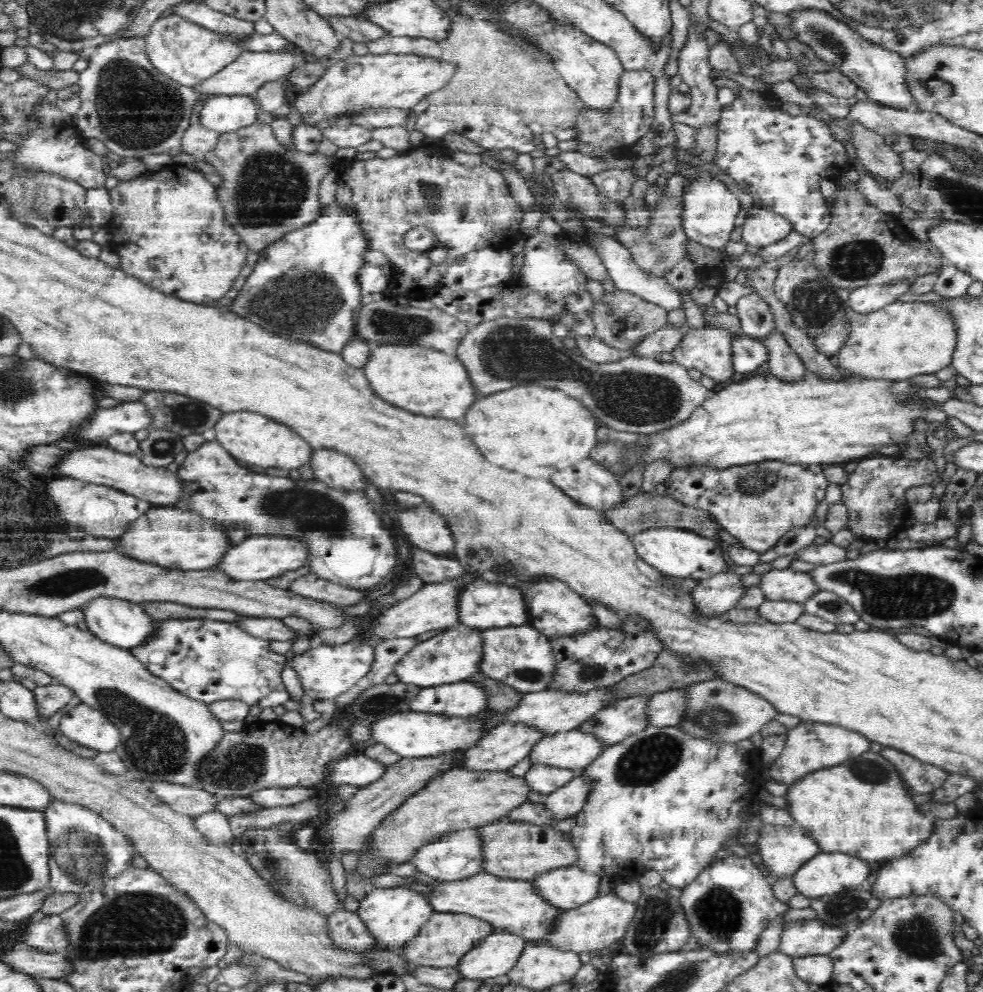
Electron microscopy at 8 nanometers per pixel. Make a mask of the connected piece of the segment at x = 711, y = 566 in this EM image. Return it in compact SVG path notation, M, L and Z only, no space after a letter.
M660 526L645 528L632 535L632 543L638 555L654 567L672 576L696 582L728 569L731 564L726 556L725 547L686 529Z

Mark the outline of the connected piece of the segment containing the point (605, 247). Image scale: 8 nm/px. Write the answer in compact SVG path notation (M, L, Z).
M600 235L596 242L593 247L602 253L609 276L618 290L642 297L668 311L681 308L680 297L672 285L668 284L668 280L663 276L643 272L635 264L628 248L612 238Z

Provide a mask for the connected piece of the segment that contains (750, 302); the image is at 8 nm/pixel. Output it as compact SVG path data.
M750 292L736 302L737 316L742 334L766 338L775 326L775 320L767 304L755 293Z

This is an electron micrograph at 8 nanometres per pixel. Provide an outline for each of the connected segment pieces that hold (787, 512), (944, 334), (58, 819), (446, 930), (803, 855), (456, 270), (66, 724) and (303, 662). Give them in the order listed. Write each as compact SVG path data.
M694 459L672 468L665 480L666 496L683 505L710 511L742 546L766 552L788 532L808 526L815 519L816 510L831 486L824 467L823 463L788 463L782 459L731 465Z
M895 300L880 310L866 316L855 316L850 310L846 313L852 317L852 334L849 344L840 354L836 354L834 363L846 369L854 369L857 373L867 377L879 379L900 380L932 374L952 365L957 345L959 342L958 319L952 307L942 305L940 302L910 302L910 300Z
M56 800L44 810L44 815L49 822L48 840L52 850L49 884L58 892L80 894L100 889L108 880L132 867L138 856L132 837L89 808Z
M435 911L413 937L401 942L400 946L397 947L397 952L402 952L402 956L414 968L444 969L458 967L462 958L472 950L472 947L479 940L488 936L493 929L490 923L472 915Z
M794 822L794 824L763 824L760 838L754 845L754 850L760 853L764 864L768 866L771 875L770 880L774 882L778 877L787 877L794 874L803 864L813 859L820 850L820 843L811 836L811 830Z
M484 247L455 256L445 266L446 272L442 274L441 286L452 290L473 291L510 281L513 278L512 255L503 247Z
M75 701L66 709L67 714L60 720L58 730L76 743L94 748L99 752L114 751L116 746L122 743L122 731L113 724L98 708Z
M352 640L345 644L334 645L317 642L310 652L304 656L294 657L290 664L298 672L306 695L314 700L330 700L354 687L358 681L365 678L372 670L374 662L376 662L376 647Z

